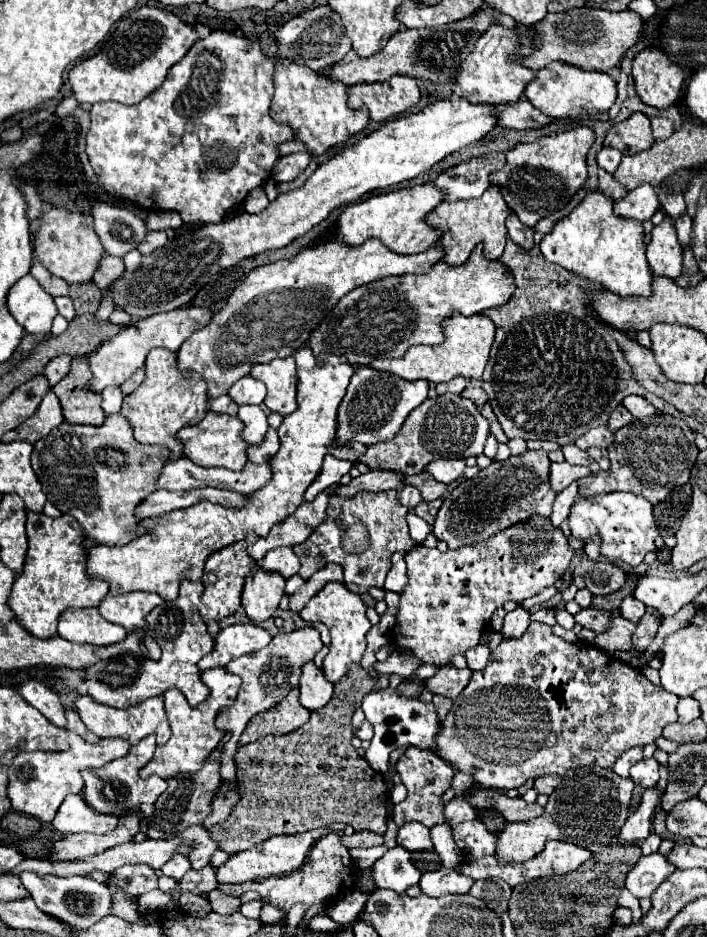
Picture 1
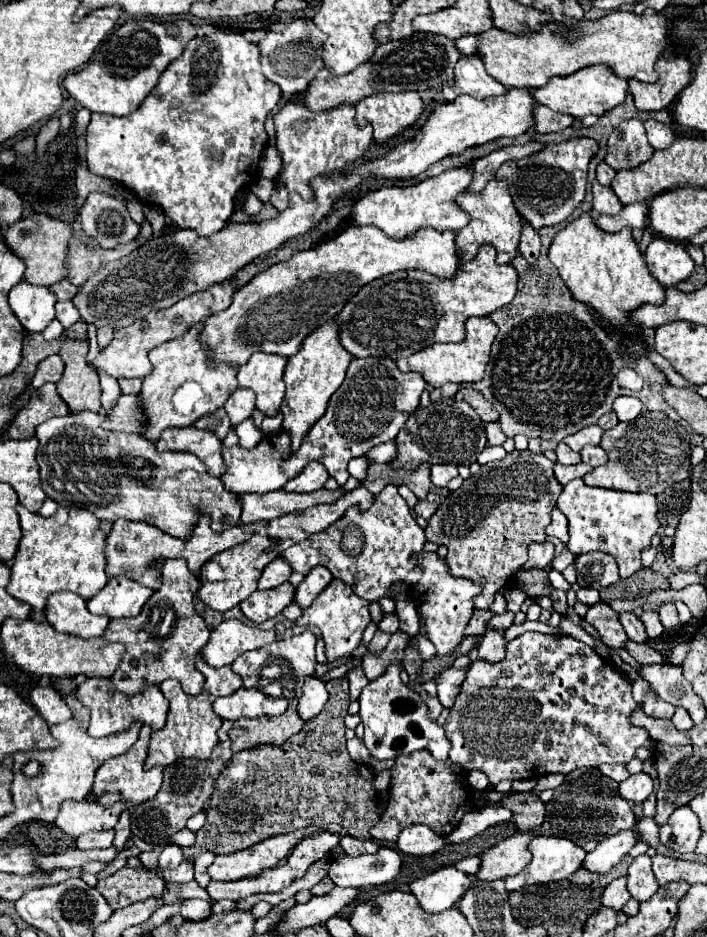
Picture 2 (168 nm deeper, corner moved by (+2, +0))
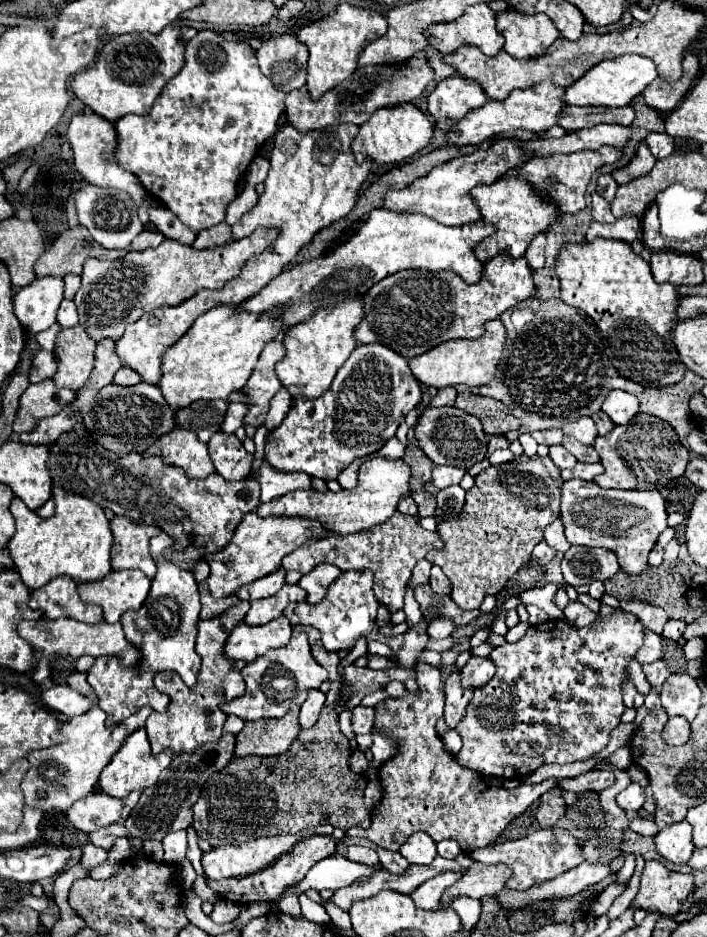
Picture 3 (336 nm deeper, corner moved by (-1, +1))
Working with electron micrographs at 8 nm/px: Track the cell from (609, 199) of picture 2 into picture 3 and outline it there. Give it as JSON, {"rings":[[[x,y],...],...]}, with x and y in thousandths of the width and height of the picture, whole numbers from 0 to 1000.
{"rings":[[[839,206],[836,208],[836,223],[839,223],[839,234],[847,238],[870,238],[870,232],[864,227],[864,221],[856,212],[850,212],[850,208]]]}

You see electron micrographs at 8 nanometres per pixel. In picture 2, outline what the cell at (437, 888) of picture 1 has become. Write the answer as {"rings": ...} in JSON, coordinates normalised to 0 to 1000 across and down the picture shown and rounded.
{"rings":[[[628,924],[580,943],[580,952],[594,961],[594,967],[608,975],[645,967],[645,963],[662,948],[662,935],[645,928],[642,924]]]}

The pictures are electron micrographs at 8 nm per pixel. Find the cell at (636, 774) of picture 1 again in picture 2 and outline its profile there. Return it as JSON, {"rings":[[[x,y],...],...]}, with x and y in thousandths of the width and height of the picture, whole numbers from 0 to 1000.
{"rings":[[[902,824],[877,837],[877,850],[888,856],[911,856],[922,847],[922,841],[922,830],[914,824]]]}

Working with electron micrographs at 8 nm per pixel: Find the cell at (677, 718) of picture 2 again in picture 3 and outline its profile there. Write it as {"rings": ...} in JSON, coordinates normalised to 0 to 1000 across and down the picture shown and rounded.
{"rings":[[[949,765],[938,776],[938,789],[946,795],[966,795],[977,784],[975,769],[966,765]]]}

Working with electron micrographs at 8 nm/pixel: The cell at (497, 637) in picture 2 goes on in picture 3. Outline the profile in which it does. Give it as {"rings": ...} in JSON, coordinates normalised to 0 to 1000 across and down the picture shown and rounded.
{"rings":[[[666,701],[652,714],[652,729],[658,735],[678,735],[694,727],[700,720],[700,710],[686,701]]]}

